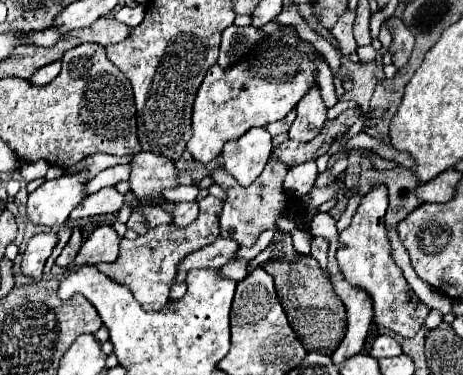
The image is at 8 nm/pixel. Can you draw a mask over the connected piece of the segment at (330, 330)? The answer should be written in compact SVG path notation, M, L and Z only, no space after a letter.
M300 255L294 261L270 259L262 263L262 267L274 277L278 299L306 351L332 355L346 333L346 313L342 301L334 293L334 287L330 285L330 277L322 273L318 261L310 255Z

